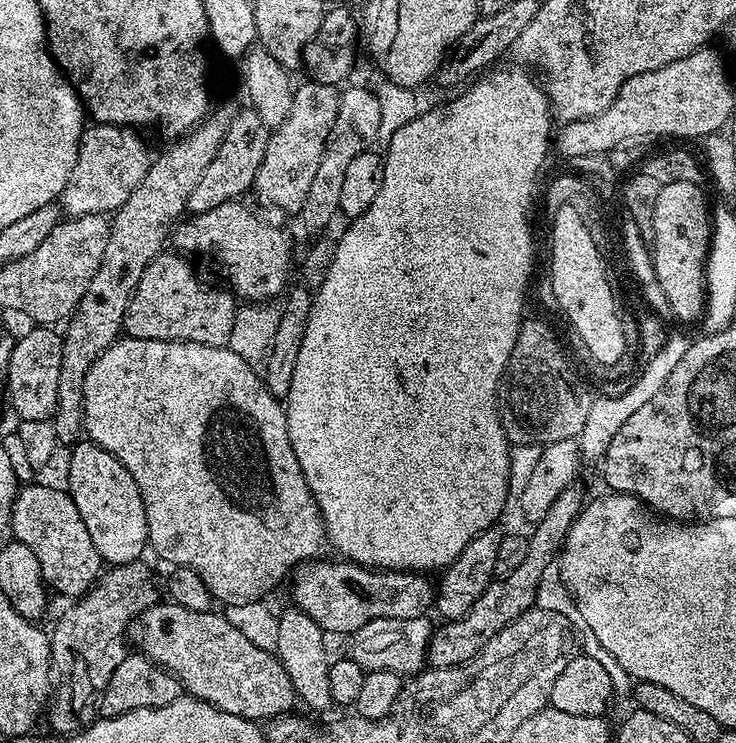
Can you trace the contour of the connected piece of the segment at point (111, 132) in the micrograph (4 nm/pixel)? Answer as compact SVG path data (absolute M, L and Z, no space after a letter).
M97 124L85 127L80 149L62 193L62 208L69 217L99 216L119 210L122 202L134 194L138 182L146 178L150 163L148 148L139 131L119 124Z

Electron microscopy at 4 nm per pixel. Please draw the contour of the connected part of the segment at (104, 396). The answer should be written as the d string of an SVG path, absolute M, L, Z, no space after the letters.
M121 338L108 347L101 356L90 366L90 370L86 374L86 382L84 383L84 423L82 432L87 439L92 440L98 446L102 446L102 450L106 450L110 454L114 454L114 458L118 458L122 462L122 466L126 466L126 470L130 470L130 478L134 478L134 482L138 486L138 490L142 494L142 502L146 506L146 522L148 523L148 544L161 556L164 560L169 560L169 565L178 568L189 568L194 570L194 574L198 574L198 578L202 578L202 582L206 582L206 586L210 590L213 601L219 602L224 606L246 606L254 604L265 599L267 592L272 592L280 583L289 579L293 568L298 564L304 563L306 560L317 559L321 555L320 547L325 547L326 537L324 535L324 519L320 517L320 508L316 505L314 494L310 490L310 486L306 482L306 478L300 472L298 466L298 458L294 454L294 446L290 446L290 434L288 433L288 414L285 405L277 400L274 394L270 394L270 390L264 385L261 373L256 372L255 367L248 363L242 357L234 352L228 346L219 348L218 346L206 346L202 342L190 342L189 340L134 340L131 338Z

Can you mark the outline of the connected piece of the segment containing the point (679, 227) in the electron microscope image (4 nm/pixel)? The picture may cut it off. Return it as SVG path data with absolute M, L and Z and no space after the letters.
M690 182L660 185L658 202L654 202L654 238L650 242L653 268L658 286L666 294L670 310L677 321L692 324L705 311L705 276L712 240L712 212L704 197L705 189Z

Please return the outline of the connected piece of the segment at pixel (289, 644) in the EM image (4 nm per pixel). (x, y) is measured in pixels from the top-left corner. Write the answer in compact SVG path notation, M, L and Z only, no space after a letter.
M295 606L280 612L277 620L278 642L275 653L280 663L290 677L291 685L299 698L299 701L312 710L324 710L330 708L332 695L330 694L329 670L331 668L330 655L326 650L326 634L322 628L309 615Z

